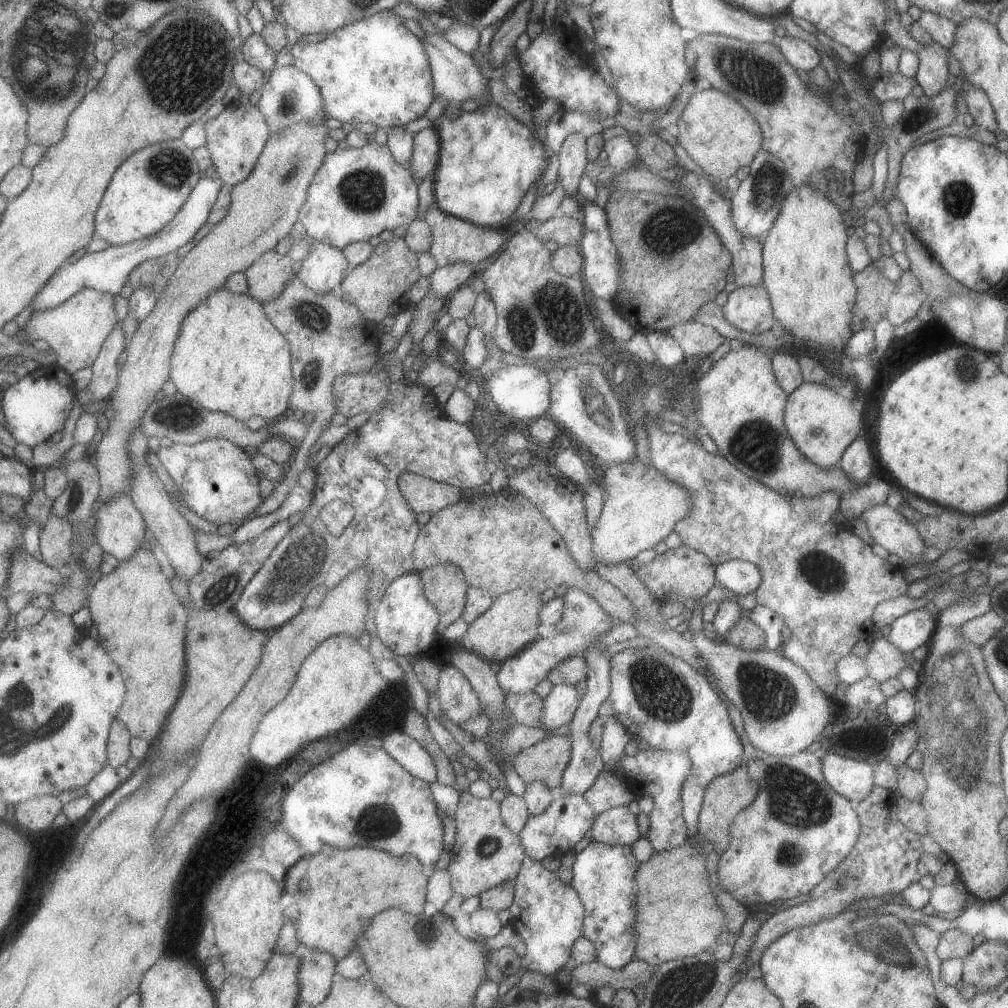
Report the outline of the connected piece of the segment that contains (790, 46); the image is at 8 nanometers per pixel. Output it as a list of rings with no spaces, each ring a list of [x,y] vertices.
[[[785,35],[782,36],[776,45],[783,58],[795,69],[810,71],[819,64],[819,54],[804,40]]]

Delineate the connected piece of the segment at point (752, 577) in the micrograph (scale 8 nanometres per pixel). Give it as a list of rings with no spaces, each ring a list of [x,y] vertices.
[[[739,559],[714,565],[714,575],[716,582],[735,595],[755,591],[761,580],[760,570],[752,562]]]

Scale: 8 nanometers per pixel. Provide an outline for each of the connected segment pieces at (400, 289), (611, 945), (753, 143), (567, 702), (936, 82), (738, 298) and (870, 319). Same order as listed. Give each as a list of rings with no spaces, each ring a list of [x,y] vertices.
[[[394,237],[390,241],[382,241],[368,261],[353,266],[342,282],[339,293],[347,303],[359,307],[363,319],[379,325],[387,316],[395,316],[405,312],[407,306],[412,306],[411,300],[407,300],[407,294],[422,276],[419,261],[420,254],[407,244],[405,238]]]
[[[591,840],[576,854],[572,865],[570,885],[584,906],[582,935],[593,944],[595,960],[612,969],[618,969],[635,958],[636,930],[634,918],[636,898],[634,874],[638,862],[631,853],[631,845],[608,845]]]
[[[716,88],[694,92],[676,120],[678,144],[685,150],[692,163],[703,172],[724,181],[742,166],[748,166],[752,156],[761,149],[762,132],[755,120],[729,96]]]
[[[569,683],[553,685],[548,696],[542,700],[541,728],[555,730],[569,722],[581,697]]]
[[[931,41],[921,45],[915,53],[918,58],[918,69],[914,79],[928,97],[935,96],[946,88],[947,49],[938,42]]]
[[[762,283],[735,287],[721,308],[727,322],[740,331],[760,333],[777,324],[768,292]]]
[[[873,265],[852,273],[856,288],[851,309],[850,332],[871,329],[881,318],[886,318],[888,298],[893,292],[893,278],[883,276]]]

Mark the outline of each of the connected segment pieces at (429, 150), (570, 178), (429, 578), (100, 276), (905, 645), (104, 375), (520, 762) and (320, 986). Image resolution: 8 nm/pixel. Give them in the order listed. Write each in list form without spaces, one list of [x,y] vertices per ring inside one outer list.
[[[435,121],[432,126],[419,131],[413,138],[413,158],[412,158],[412,175],[417,182],[421,182],[424,178],[431,176],[436,172],[440,161],[440,136],[437,132],[437,124]]]
[[[584,132],[569,133],[563,139],[559,152],[554,156],[557,184],[564,188],[566,196],[578,187],[583,168],[588,162],[585,155],[585,139]]]
[[[441,563],[420,571],[426,586],[427,598],[441,613],[439,632],[463,618],[470,586],[462,568],[453,563]]]
[[[209,176],[202,177],[199,184],[195,186],[190,198],[183,205],[182,210],[161,232],[126,245],[110,245],[104,251],[87,253],[83,258],[63,266],[34,298],[32,304],[34,306],[33,315],[45,312],[51,307],[59,306],[68,298],[75,296],[75,294],[87,287],[120,295],[123,292],[123,288],[125,288],[125,284],[129,284],[134,268],[137,268],[145,261],[175,253],[181,246],[185,246],[197,236],[197,232],[207,224],[223,186],[221,179],[215,180]]]
[[[927,607],[915,609],[900,616],[889,625],[889,635],[878,632],[871,638],[883,637],[891,641],[902,653],[911,652],[918,646],[928,644],[937,622],[938,612]]]
[[[120,322],[114,328],[110,338],[106,340],[98,359],[94,362],[94,375],[89,386],[77,392],[77,399],[84,413],[91,411],[91,406],[97,401],[110,400],[112,394],[116,391],[120,375],[119,356],[128,346],[123,334],[125,332],[123,332]]]
[[[553,735],[518,752],[512,758],[512,767],[525,784],[541,781],[557,792],[569,759],[570,739]]]
[[[311,950],[303,956],[303,997],[309,1004],[321,1004],[332,991],[338,960],[331,954]]]

